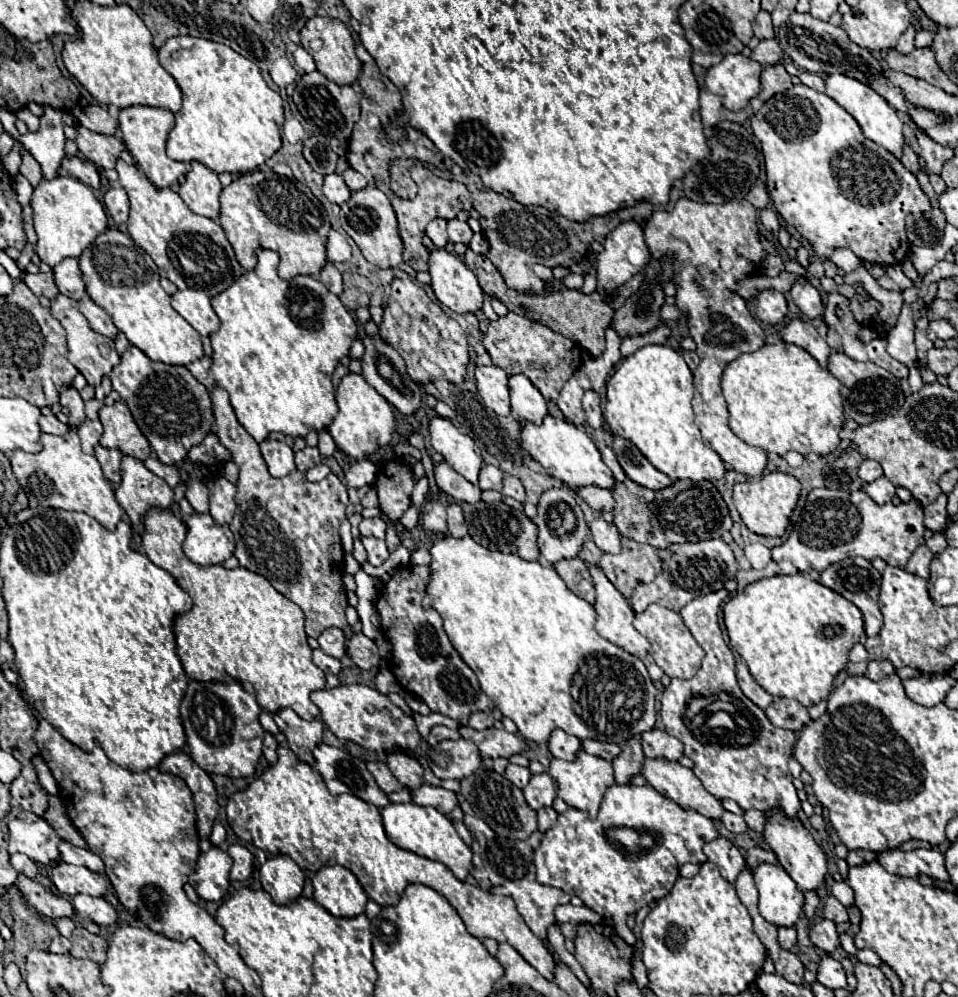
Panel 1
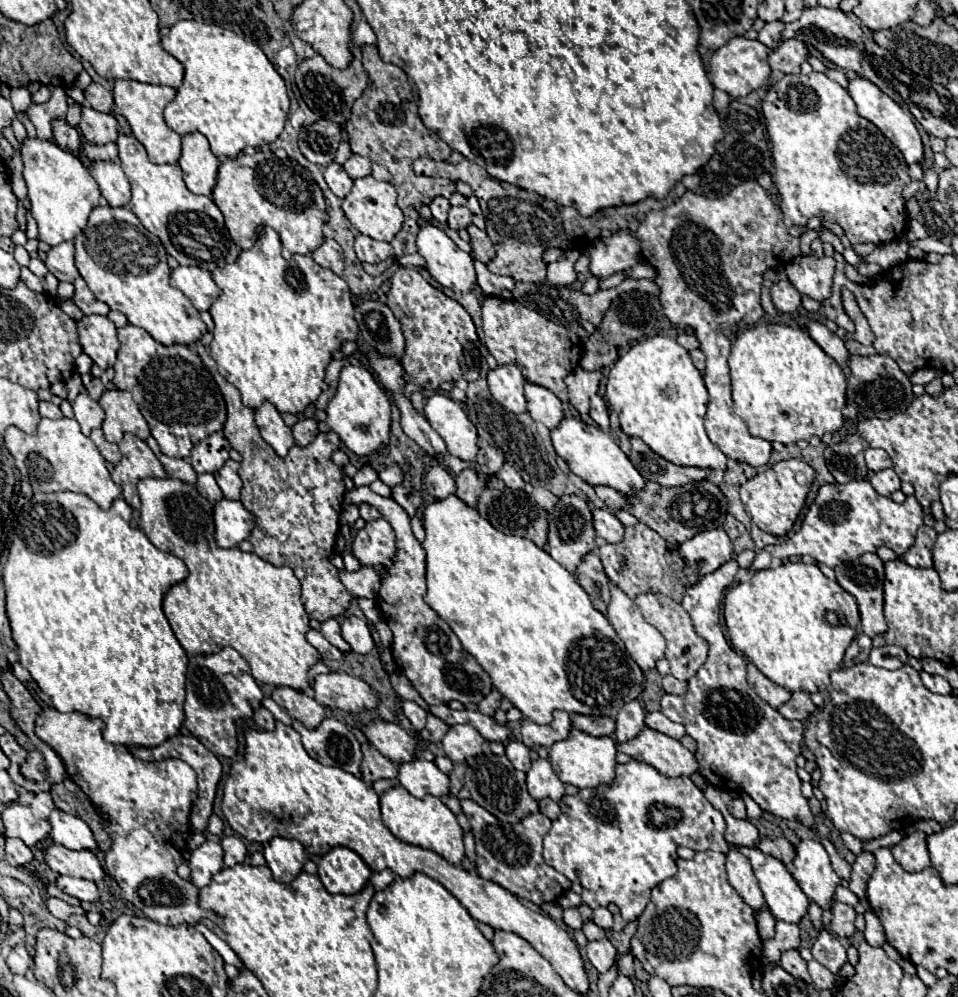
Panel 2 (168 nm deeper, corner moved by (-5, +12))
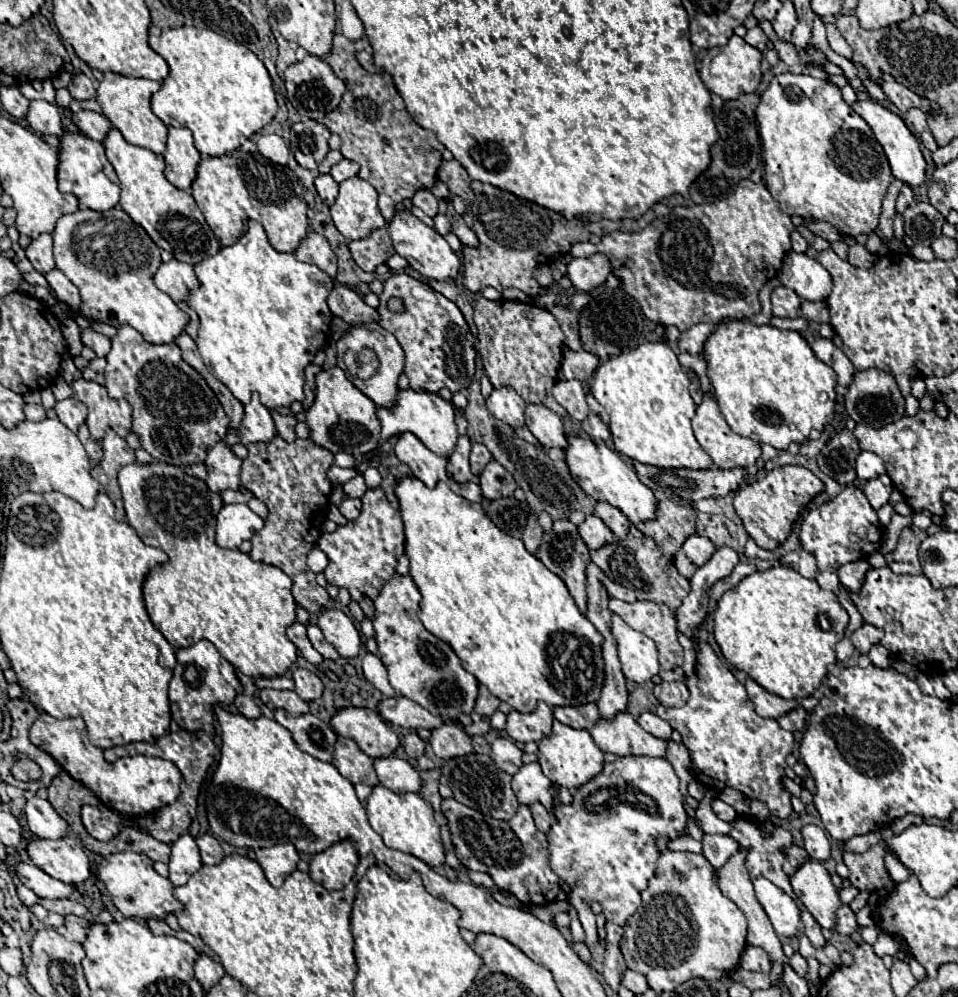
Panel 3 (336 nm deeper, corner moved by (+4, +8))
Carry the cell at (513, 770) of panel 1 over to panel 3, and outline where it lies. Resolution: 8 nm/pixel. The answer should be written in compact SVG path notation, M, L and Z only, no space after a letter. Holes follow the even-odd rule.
M499 736L495 742L493 742L493 750L491 750L491 758L493 762L505 770L507 774L517 774L517 770L521 768L521 750L519 746L509 740L509 738L503 738Z

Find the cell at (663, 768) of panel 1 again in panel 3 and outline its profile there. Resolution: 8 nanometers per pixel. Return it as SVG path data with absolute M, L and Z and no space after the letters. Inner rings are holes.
M619 712L611 720L601 718L589 734L603 752L615 756L665 758L667 754L667 742L645 732L629 712Z

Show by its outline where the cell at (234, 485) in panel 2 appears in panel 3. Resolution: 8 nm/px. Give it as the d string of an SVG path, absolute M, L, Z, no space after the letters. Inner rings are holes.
M215 444L207 452L205 460L207 468L207 486L213 492L223 492L223 490L239 490L239 472L241 472L241 460L223 444Z

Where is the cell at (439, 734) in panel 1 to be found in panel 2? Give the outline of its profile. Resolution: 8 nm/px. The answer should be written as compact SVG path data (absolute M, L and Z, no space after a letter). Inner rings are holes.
M428 716L428 724L426 724L426 728L420 732L420 738L428 744L428 742L432 742L432 744L438 744L442 738L444 738L444 734L448 732L448 726L440 720L440 718L436 718L436 716Z

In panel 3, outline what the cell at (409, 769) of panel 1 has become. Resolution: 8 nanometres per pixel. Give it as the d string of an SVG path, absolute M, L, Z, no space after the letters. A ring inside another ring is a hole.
M345 708L331 718L331 726L339 736L353 738L371 758L393 756L399 748L399 736L377 712L367 708Z

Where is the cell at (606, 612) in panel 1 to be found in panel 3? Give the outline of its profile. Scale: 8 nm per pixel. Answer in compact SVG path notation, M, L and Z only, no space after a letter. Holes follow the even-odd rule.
M613 614L611 618L611 632L617 640L619 660L625 678L639 684L651 680L651 676L659 672L655 642L645 634L631 630L617 614Z

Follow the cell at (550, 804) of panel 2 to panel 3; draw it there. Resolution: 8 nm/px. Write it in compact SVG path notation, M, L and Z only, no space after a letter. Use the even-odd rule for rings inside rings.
M535 802L529 806L531 808L531 814L533 814L533 820L535 820L535 826L541 830L541 832L547 832L549 826L551 826L551 818L549 818L549 812L545 810L543 804Z

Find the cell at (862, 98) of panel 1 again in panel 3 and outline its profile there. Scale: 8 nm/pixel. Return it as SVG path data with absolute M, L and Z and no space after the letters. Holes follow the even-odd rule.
M857 100L855 104L851 104L851 108L871 126L877 142L885 150L885 156L887 156L887 160L891 164L893 176L899 178L899 180L903 180L909 186L921 186L921 184L925 184L925 166L927 164L925 164L923 154L919 150L917 138L911 134L911 130L905 126L905 122L895 112L891 112L889 108L885 108L883 104L875 102L875 100Z

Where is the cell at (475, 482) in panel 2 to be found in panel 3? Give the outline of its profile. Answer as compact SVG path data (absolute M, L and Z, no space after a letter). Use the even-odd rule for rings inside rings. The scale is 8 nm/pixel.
M461 436L455 452L449 456L447 472L457 484L465 484L473 478L471 468L469 468L469 450L471 450L471 442L467 440L467 436Z

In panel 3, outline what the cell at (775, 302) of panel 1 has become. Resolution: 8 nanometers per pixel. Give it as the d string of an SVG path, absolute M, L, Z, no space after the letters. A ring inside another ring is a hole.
M777 286L771 294L771 304L773 304L773 316L779 318L797 318L797 308L801 300L797 302L797 294L785 286Z

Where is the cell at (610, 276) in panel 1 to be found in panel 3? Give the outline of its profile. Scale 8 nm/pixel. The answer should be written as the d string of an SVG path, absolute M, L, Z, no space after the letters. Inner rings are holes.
M601 252L589 258L573 258L567 264L567 276L571 278L573 286L583 292L589 292L599 284L603 284L609 274L611 274L611 262Z

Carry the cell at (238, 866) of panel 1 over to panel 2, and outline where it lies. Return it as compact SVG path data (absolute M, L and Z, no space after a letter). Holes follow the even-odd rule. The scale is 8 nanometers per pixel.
M222 836L220 846L224 850L224 866L234 866L244 862L246 858L246 846L238 836Z

